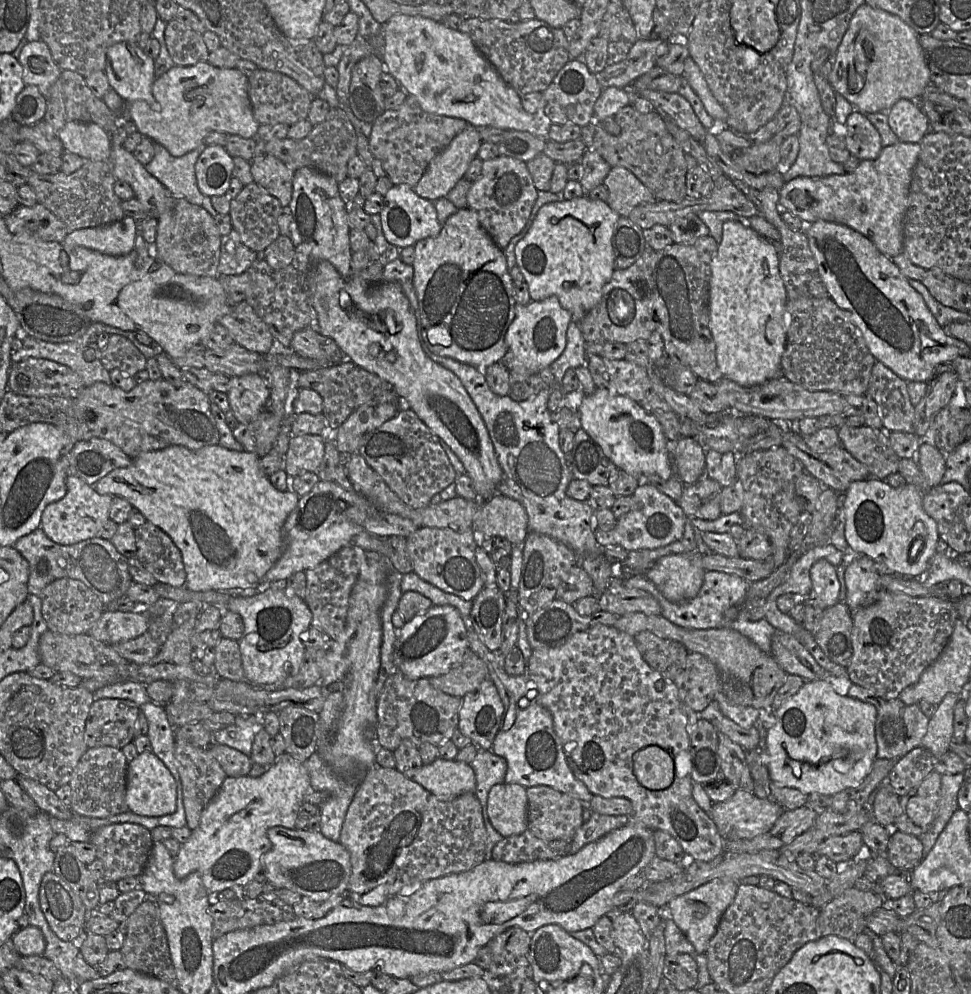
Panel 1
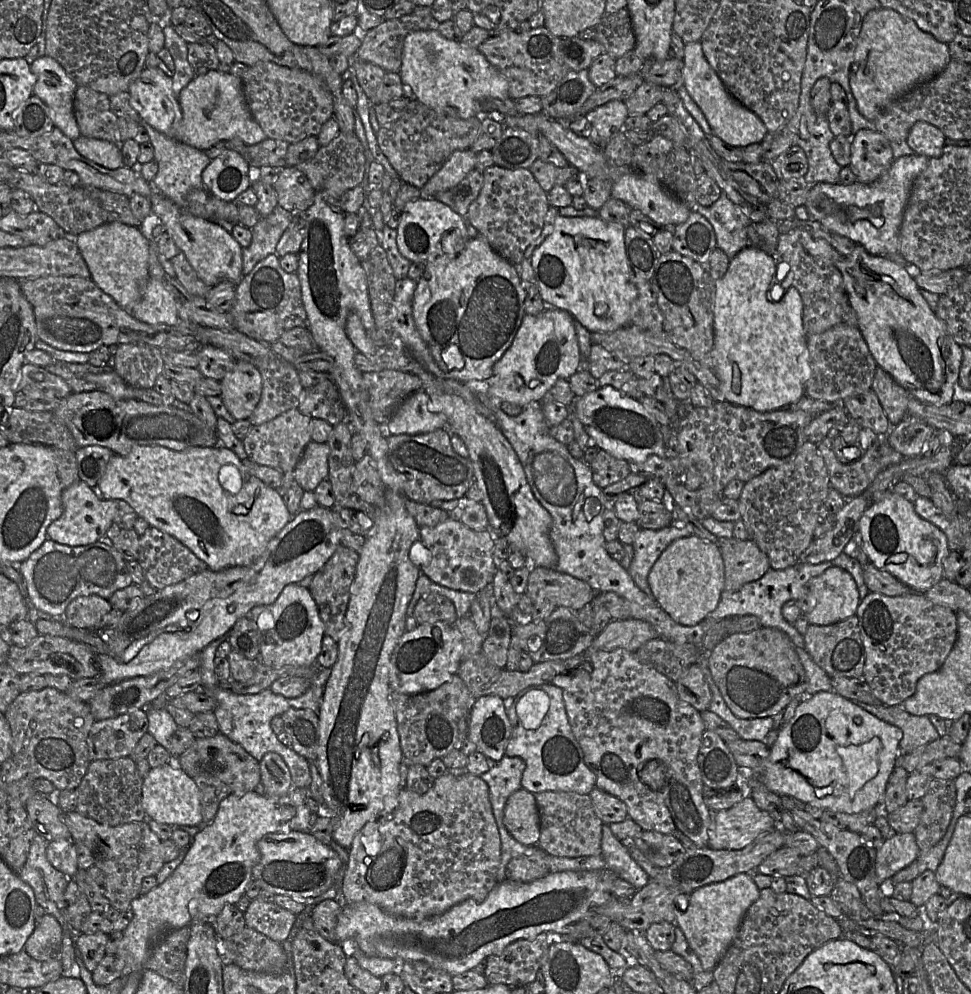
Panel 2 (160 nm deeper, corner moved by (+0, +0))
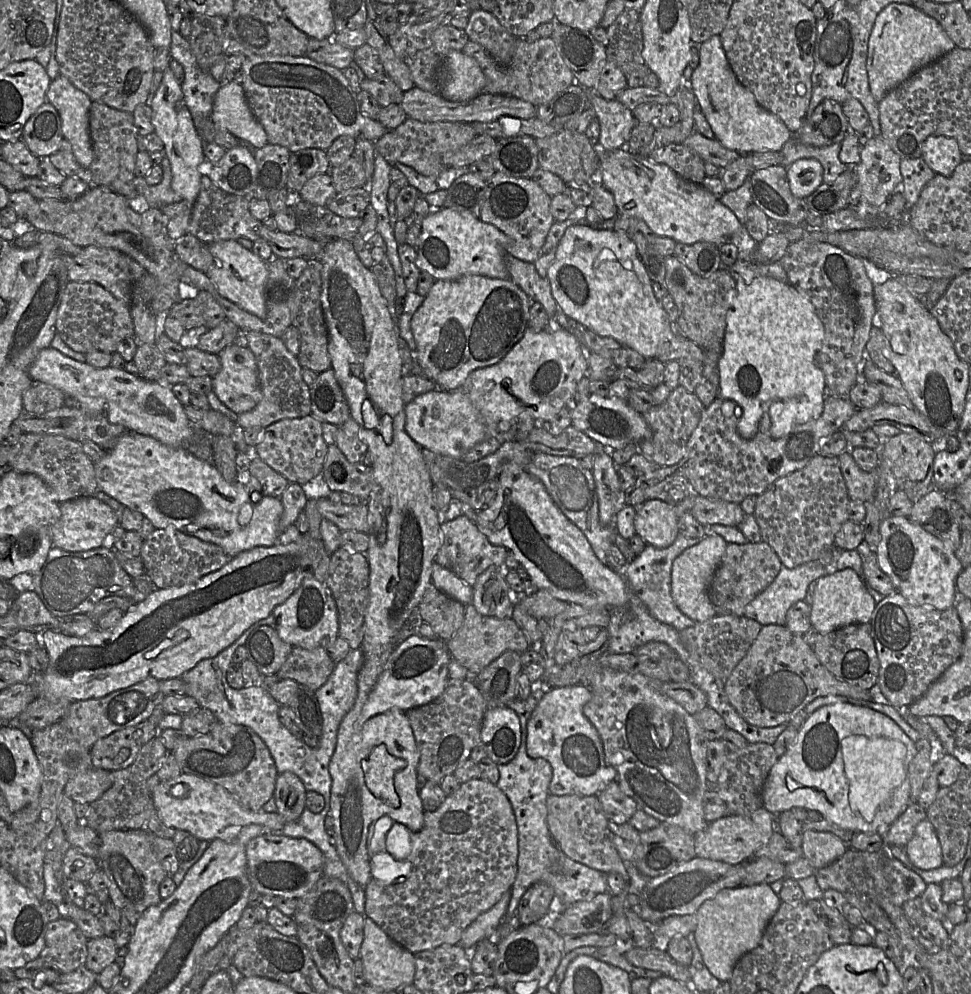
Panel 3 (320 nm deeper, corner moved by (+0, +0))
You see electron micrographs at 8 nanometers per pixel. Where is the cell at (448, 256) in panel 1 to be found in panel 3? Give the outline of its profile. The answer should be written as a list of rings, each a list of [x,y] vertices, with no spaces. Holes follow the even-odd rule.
[[[467,275],[456,280],[436,280],[429,293],[424,297],[423,303],[414,313],[411,321],[411,329],[416,341],[415,361],[421,374],[432,380],[436,384],[437,389],[449,392],[461,387],[473,371],[499,363],[524,336],[529,326],[532,301],[533,300],[509,277],[489,278],[481,275]]]

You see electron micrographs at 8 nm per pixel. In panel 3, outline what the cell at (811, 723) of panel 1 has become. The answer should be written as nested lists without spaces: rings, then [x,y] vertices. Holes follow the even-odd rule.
[[[839,702],[825,705],[808,715],[806,721],[798,730],[794,743],[784,755],[779,757],[777,762],[771,768],[761,792],[762,805],[774,815],[775,819],[776,815],[779,813],[799,807],[807,810],[816,810],[829,822],[851,833],[878,833],[883,836],[885,834],[883,831],[887,831],[887,829],[911,804],[908,767],[915,754],[915,742],[912,741],[888,716],[865,706],[853,705],[849,703]]]

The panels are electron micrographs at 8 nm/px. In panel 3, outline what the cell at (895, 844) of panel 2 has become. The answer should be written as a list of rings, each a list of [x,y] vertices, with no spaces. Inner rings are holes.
[[[927,818],[916,826],[913,837],[904,848],[910,862],[917,868],[932,870],[943,865],[941,845]]]

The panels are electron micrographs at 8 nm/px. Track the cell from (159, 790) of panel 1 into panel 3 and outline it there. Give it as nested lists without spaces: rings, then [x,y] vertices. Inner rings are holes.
[[[186,773],[161,781],[152,791],[151,797],[155,810],[166,826],[187,831],[198,840],[230,840],[237,835],[241,827],[251,824],[266,827],[273,832],[281,832],[286,823],[278,812],[249,810],[222,786]]]

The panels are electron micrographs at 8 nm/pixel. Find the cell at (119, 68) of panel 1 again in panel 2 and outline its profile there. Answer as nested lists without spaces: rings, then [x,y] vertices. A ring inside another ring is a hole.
[[[145,67],[129,86],[130,104],[140,118],[162,134],[170,135],[182,119],[172,78],[159,68]]]

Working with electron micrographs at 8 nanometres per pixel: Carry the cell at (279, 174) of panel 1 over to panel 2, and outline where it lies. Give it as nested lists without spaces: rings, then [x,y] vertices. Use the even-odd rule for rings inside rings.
[[[291,166],[279,169],[272,186],[277,193],[278,206],[291,213],[303,213],[311,206],[316,194],[307,176]]]

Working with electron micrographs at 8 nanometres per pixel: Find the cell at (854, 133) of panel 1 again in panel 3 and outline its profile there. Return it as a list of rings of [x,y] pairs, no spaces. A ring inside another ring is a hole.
[[[882,136],[862,145],[860,162],[853,170],[866,202],[882,207],[901,187],[901,159]]]

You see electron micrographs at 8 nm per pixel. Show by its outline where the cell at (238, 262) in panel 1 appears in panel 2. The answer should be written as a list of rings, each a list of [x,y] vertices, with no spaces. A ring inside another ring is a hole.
[[[278,205],[270,215],[260,218],[258,223],[251,228],[252,241],[250,245],[243,248],[242,272],[244,276],[261,260],[275,253],[281,236],[292,223],[293,213]]]

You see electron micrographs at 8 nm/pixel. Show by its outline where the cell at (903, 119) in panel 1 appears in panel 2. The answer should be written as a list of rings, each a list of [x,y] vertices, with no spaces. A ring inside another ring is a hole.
[[[918,121],[911,128],[906,142],[915,153],[930,159],[942,155],[946,136],[933,124]]]

